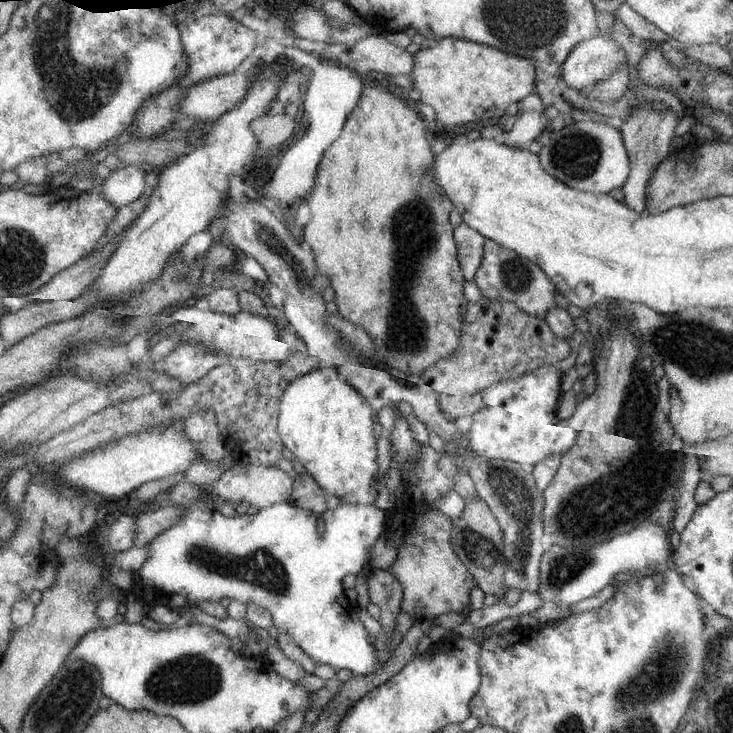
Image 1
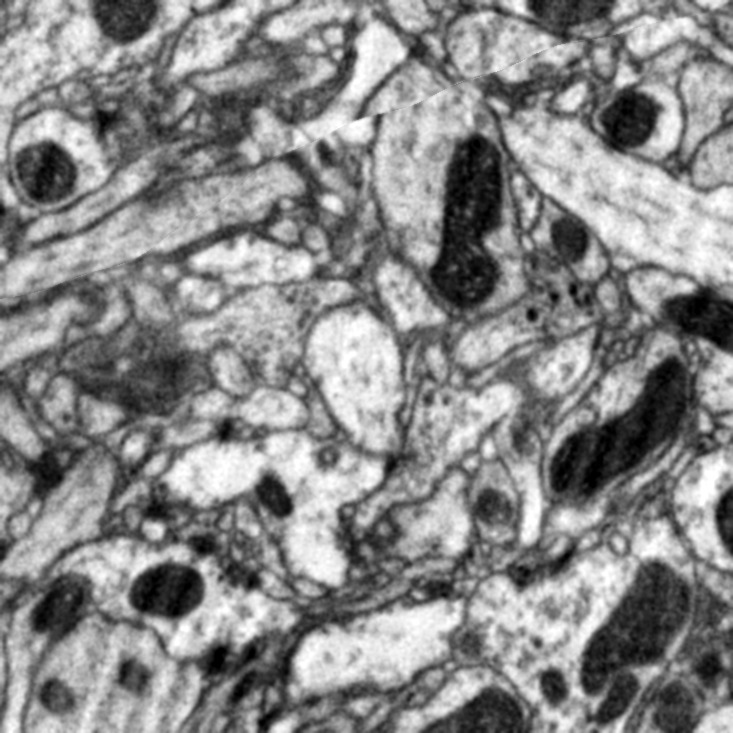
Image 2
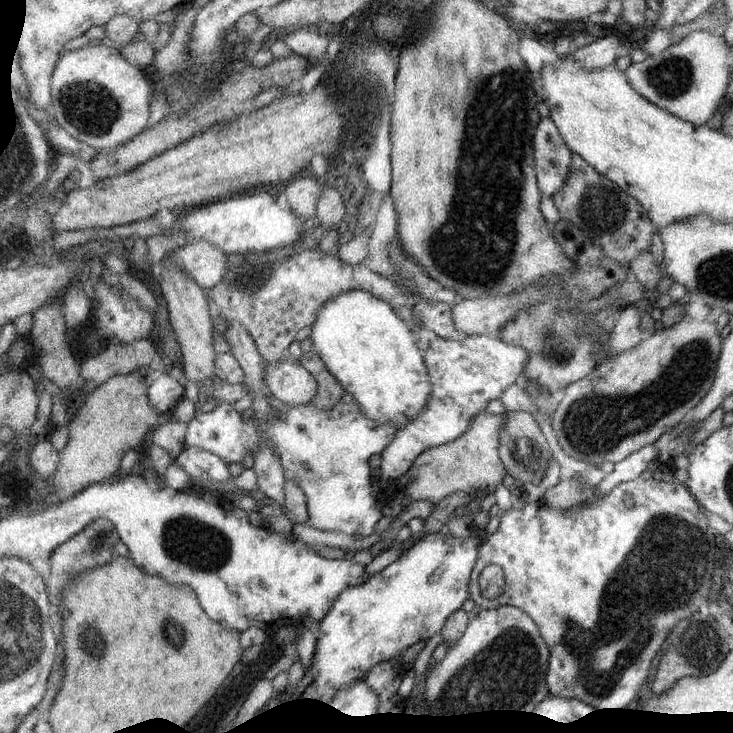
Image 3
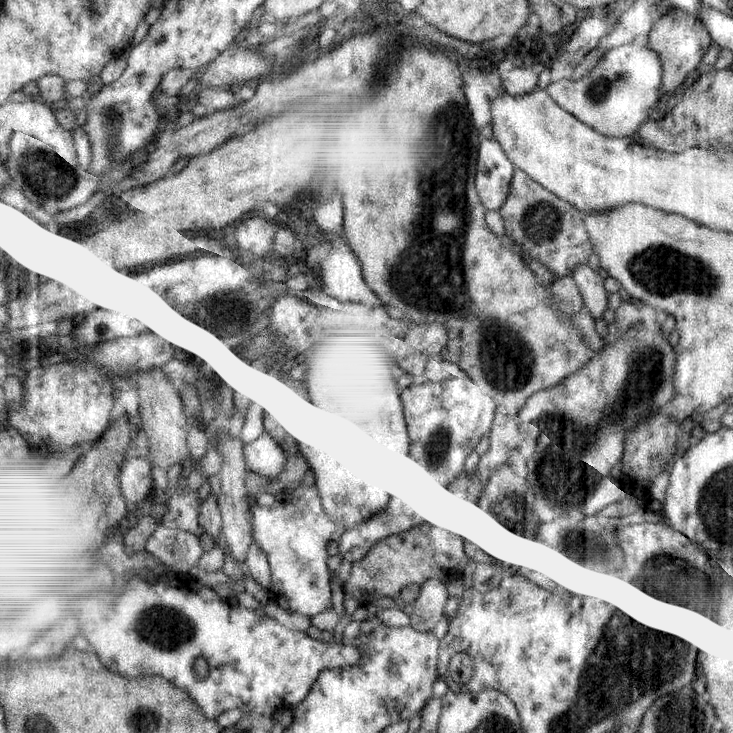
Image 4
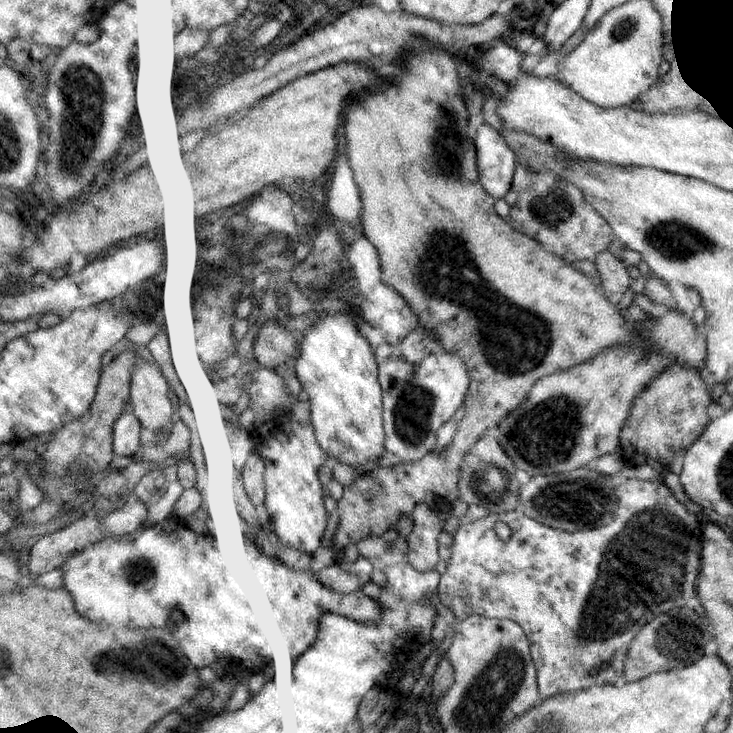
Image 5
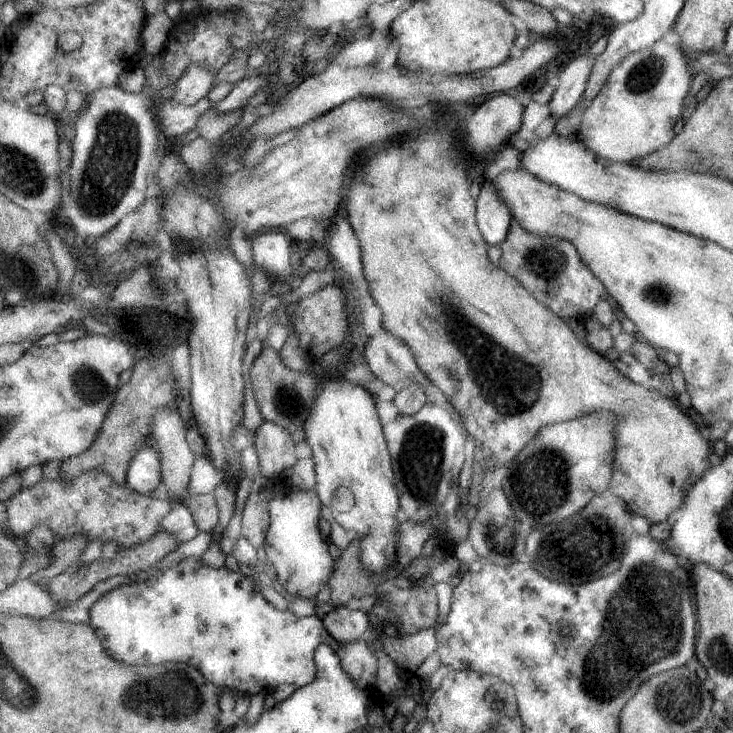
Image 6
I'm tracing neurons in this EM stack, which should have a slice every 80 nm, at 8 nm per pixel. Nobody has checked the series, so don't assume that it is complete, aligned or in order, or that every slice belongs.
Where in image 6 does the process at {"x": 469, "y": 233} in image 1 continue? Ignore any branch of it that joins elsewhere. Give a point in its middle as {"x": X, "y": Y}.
{"x": 495, "y": 217}

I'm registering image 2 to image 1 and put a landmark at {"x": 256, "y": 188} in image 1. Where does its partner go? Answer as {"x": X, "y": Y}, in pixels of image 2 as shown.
{"x": 300, "y": 123}

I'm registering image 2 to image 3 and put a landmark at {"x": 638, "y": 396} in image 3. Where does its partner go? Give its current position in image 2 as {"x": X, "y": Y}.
{"x": 620, "y": 427}

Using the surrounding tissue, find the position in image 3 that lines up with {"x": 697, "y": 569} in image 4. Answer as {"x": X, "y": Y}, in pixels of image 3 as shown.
{"x": 700, "y": 528}

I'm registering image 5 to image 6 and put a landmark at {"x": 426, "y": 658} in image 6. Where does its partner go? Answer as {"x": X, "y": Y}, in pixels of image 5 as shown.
{"x": 438, "y": 609}

